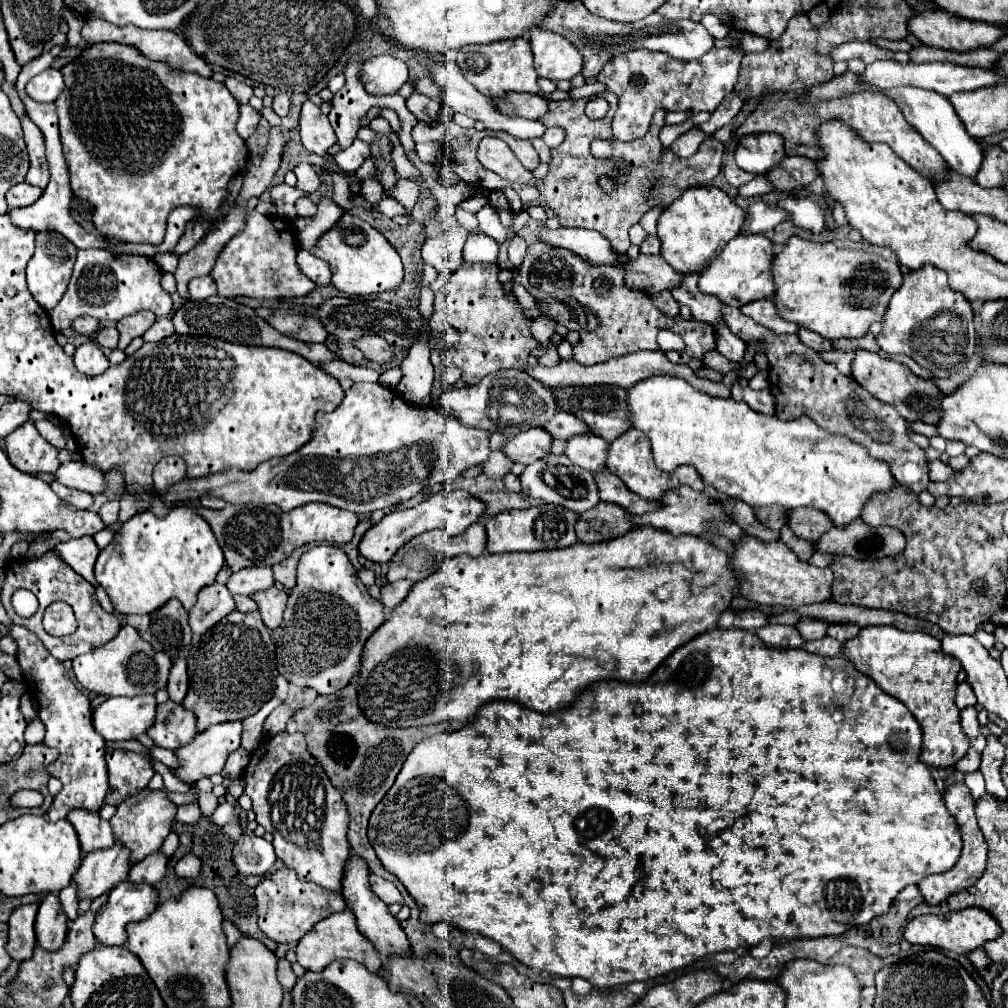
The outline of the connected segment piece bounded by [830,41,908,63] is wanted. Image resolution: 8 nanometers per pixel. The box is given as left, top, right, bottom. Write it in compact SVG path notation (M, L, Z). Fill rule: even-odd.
M854 41L854 43L842 43L830 51L834 61L848 61L848 59L862 59L864 63L872 63L878 59L896 57L898 61L908 61L908 53L892 53L880 47L874 47L868 41Z

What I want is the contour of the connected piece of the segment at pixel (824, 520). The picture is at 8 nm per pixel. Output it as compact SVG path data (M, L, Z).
M792 509L788 511L788 523L786 523L796 537L806 539L806 541L816 541L822 537L822 533L826 533L828 529L832 529L832 521L828 521L828 517L824 517L824 513L816 513L816 509Z

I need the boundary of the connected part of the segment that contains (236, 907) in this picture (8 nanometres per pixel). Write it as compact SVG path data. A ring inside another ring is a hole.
M202 815L200 821L196 825L186 825L186 823L178 823L174 821L172 823L172 831L178 835L180 839L180 845L176 849L176 853L170 857L168 861L168 871L164 875L162 881L158 881L154 887L158 891L158 897L160 897L160 903L168 901L170 897L178 895L186 883L196 883L196 885L204 885L208 889L212 889L216 895L218 895L218 901L220 901L220 909L222 909L222 915L224 919L230 919L244 935L248 937L254 937L258 941L262 941L270 951L276 951L276 943L270 941L260 929L258 929L258 921L256 921L256 897L254 897L254 887L260 883L260 877L244 877L236 871L234 867L234 861L232 861L232 847L234 847L234 841L230 841L228 837L224 837L222 829L218 825L212 823L212 817L206 817ZM186 853L194 853L196 857L200 857L202 861L202 871L200 875L194 879L194 881L186 881L186 879L178 879L178 875L174 873L174 865L178 863L178 859L182 859Z

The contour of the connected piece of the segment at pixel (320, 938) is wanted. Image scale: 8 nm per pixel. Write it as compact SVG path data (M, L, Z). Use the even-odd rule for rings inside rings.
M350 911L334 913L332 917L326 917L320 921L312 931L308 931L302 941L296 945L296 961L306 971L320 971L326 965L330 965L334 959L354 959L368 967L370 973L380 973L382 969L382 957L376 953L374 945L368 943L368 939L356 929L356 919Z

